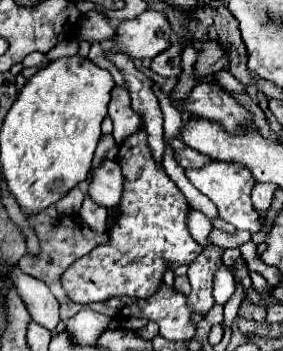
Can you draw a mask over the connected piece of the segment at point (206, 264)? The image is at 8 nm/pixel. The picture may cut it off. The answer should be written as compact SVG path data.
M208 247L208 251L202 251L194 263L190 263L188 269L188 279L192 283L192 291L188 295L188 305L198 311L198 313L206 313L212 305L212 281L216 275L216 267L220 267L222 263L222 253L224 247Z

